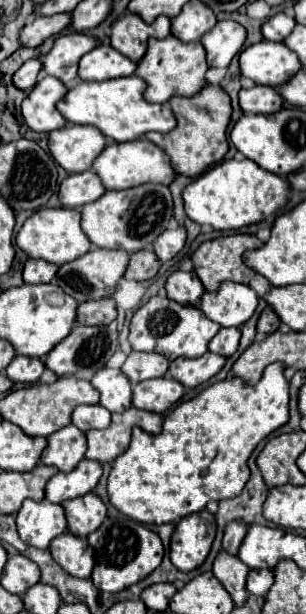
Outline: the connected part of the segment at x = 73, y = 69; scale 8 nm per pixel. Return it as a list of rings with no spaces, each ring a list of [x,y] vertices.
[[[65,33],[55,39],[53,49],[41,57],[43,71],[51,77],[57,77],[65,85],[69,85],[77,77],[79,57],[97,47],[95,39],[85,33]]]

